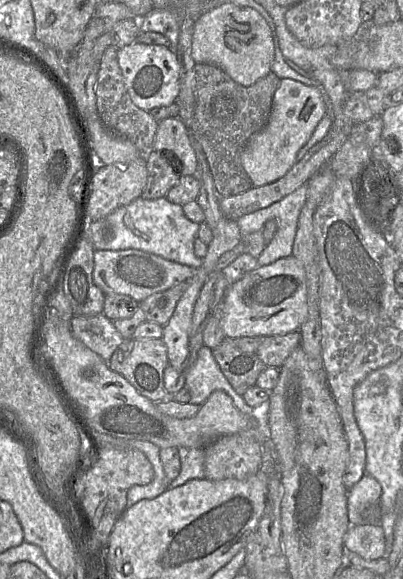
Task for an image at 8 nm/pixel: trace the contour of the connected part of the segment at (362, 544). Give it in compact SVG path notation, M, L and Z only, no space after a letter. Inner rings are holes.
M380 524L351 526L344 537L344 545L365 560L386 556L385 534Z

